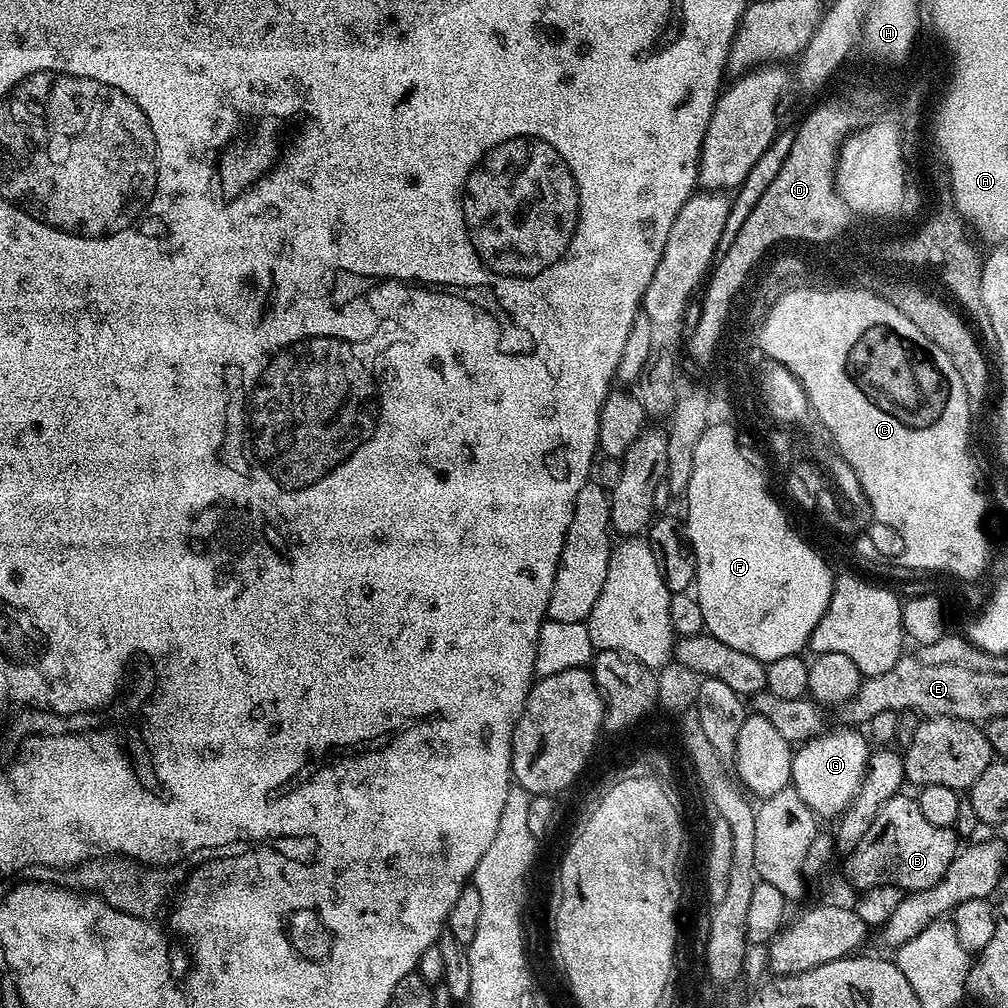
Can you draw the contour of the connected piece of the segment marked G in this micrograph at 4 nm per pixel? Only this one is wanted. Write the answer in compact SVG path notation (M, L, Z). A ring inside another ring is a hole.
M836 726L836 729L825 730L819 736L804 741L792 753L792 783L796 793L803 798L806 806L817 814L823 814L827 808L833 808L836 814L843 813L848 804L856 796L860 784L864 781L864 771L868 765L870 741L863 731L852 726Z

